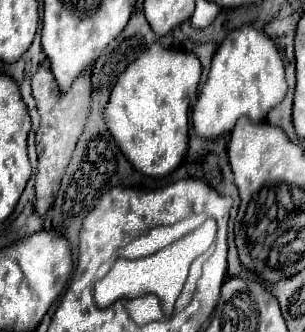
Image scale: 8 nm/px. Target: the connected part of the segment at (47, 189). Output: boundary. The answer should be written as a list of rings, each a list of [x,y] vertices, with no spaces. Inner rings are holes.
[[[40,65],[38,71],[32,75],[32,95],[36,99],[36,107],[40,113],[40,127],[36,133],[36,153],[38,153],[38,169],[36,169],[36,211],[44,215],[54,195],[58,193],[60,181],[64,177],[64,171],[70,163],[70,157],[74,153],[74,147],[82,135],[82,129],[86,125],[86,117],[90,113],[92,103],[92,85],[90,75],[82,73],[74,79],[72,87],[66,93],[60,93],[56,79],[50,71],[50,65]]]

